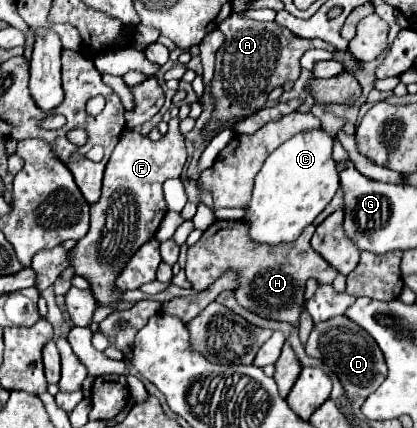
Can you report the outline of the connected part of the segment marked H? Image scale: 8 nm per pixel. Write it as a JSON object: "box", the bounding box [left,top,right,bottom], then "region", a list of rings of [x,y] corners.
{"box":[186,221,338,327],"region":[[[214,221],[202,235],[202,239],[188,249],[186,263],[186,279],[190,281],[194,291],[202,291],[212,285],[224,271],[238,269],[242,277],[234,297],[240,305],[248,307],[254,313],[260,313],[268,319],[288,321],[298,327],[300,309],[304,305],[304,283],[314,277],[322,283],[332,283],[338,275],[334,267],[330,267],[310,245],[316,225],[308,225],[296,241],[282,245],[260,245],[250,241],[248,237],[250,225],[246,221]]]}

